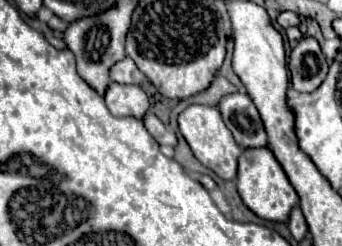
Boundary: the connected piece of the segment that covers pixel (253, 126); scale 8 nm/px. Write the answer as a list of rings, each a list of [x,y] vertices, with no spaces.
[[[240,90],[226,94],[220,100],[218,110],[240,146],[266,146],[266,132],[260,114],[246,92]]]

